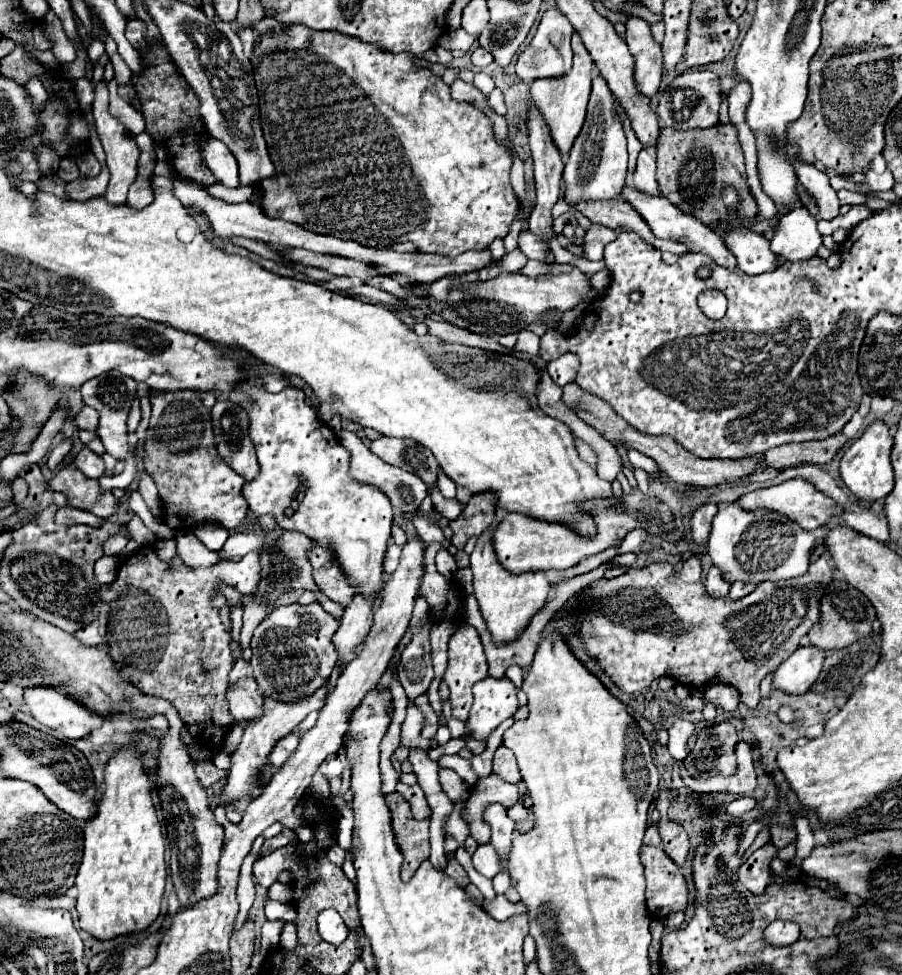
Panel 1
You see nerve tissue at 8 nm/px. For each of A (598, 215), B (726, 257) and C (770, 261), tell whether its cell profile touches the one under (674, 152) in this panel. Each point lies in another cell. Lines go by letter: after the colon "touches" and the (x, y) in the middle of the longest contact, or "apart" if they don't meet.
A: apart
B: touches (686, 213)
C: touches (735, 230)

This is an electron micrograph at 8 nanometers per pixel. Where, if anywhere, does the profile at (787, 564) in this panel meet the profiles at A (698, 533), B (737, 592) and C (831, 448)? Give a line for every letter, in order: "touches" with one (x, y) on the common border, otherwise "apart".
A: touches (711, 525)
B: touches (743, 582)
C: apart

